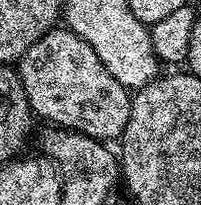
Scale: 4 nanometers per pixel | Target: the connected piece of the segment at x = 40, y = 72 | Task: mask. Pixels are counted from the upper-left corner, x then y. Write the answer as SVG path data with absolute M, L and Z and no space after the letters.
M57 27L42 35L42 39L20 57L18 72L32 112L39 120L41 117L49 126L71 129L105 143L124 136L132 110L129 90L102 67L102 59L98 59L94 47L71 29Z

